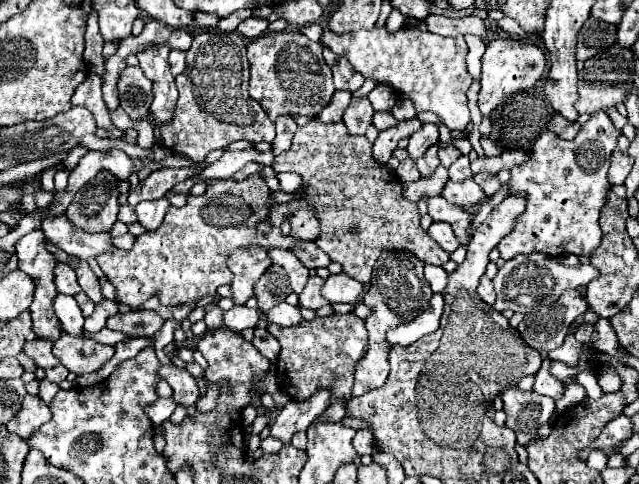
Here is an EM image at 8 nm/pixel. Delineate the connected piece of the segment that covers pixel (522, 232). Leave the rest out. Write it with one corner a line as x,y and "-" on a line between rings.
599,111
581,127
581,131
573,141
559,139
551,131
545,131
535,139
535,143
529,147
529,159
511,169
509,179
511,193
523,191
527,195
527,209
517,219
511,235
503,237
497,245
505,261
513,259
515,255
531,255
531,253
545,253
551,257
561,257
567,253
589,257
593,253
593,249
601,243
601,229
597,219
599,219
599,207
603,207
603,199
607,195
609,157
617,145
619,135
621,133
613,127
609,117
603,111

